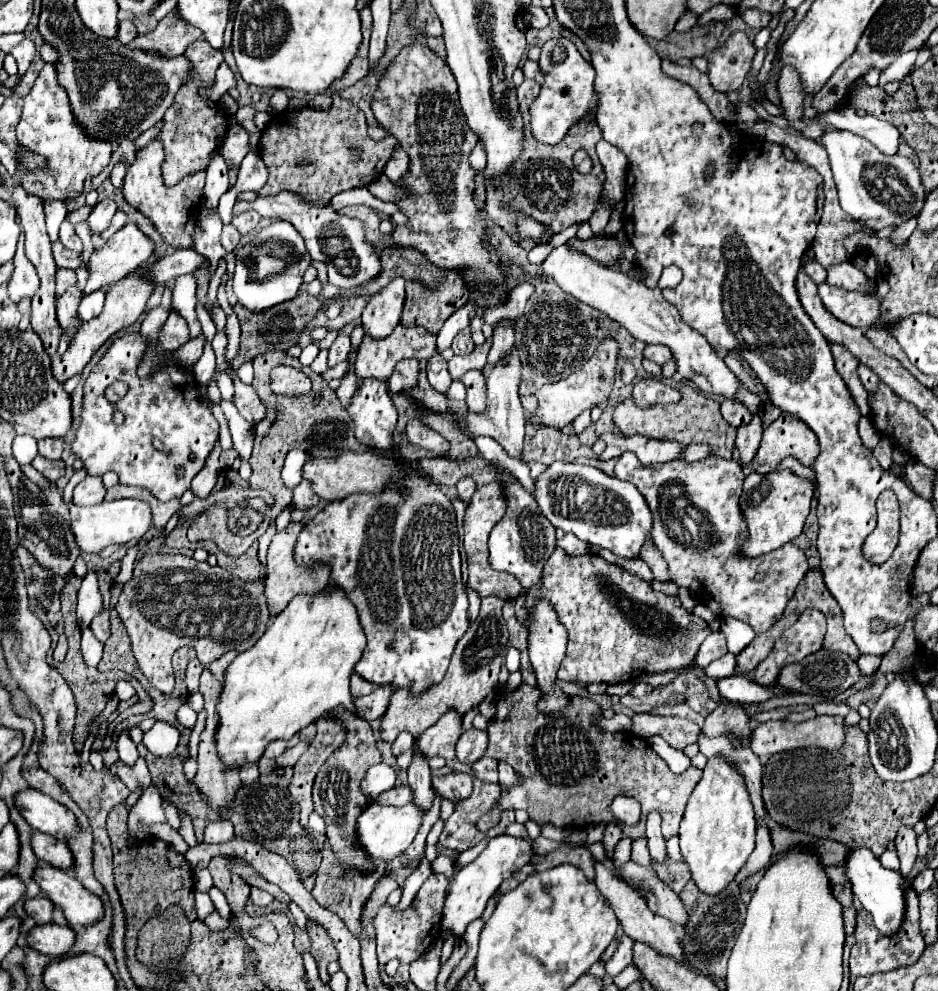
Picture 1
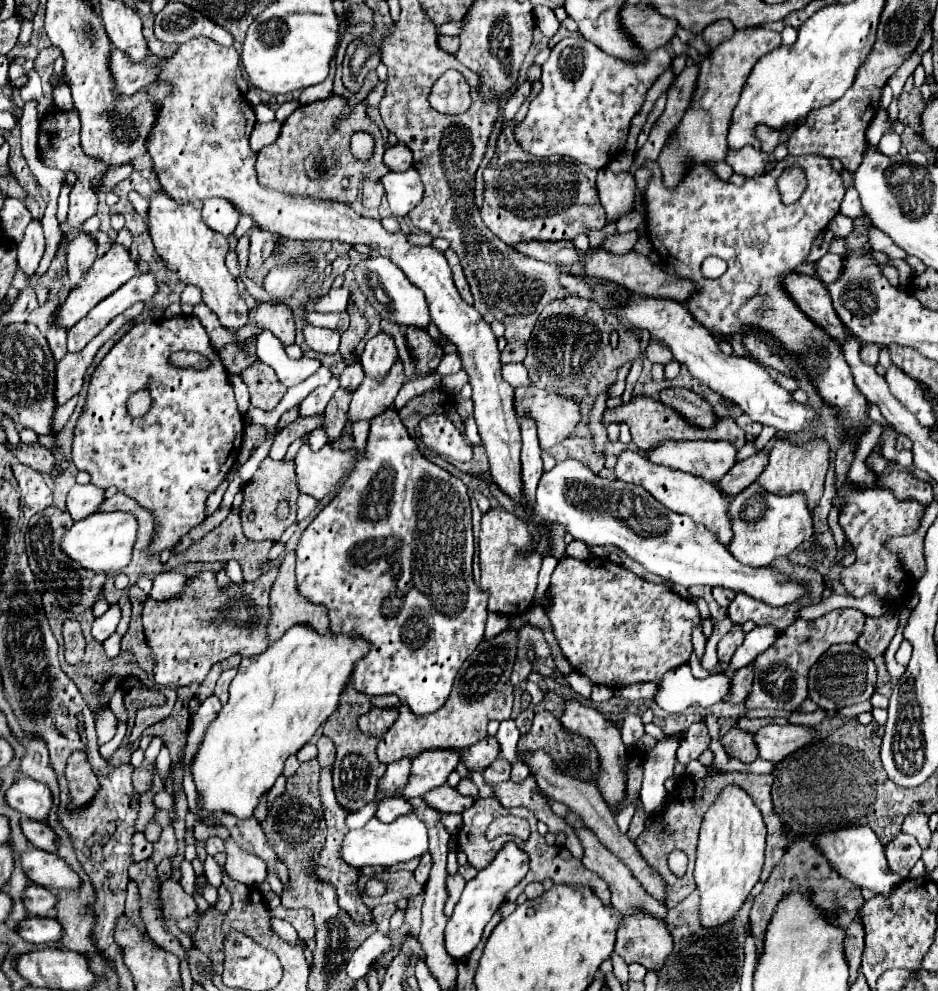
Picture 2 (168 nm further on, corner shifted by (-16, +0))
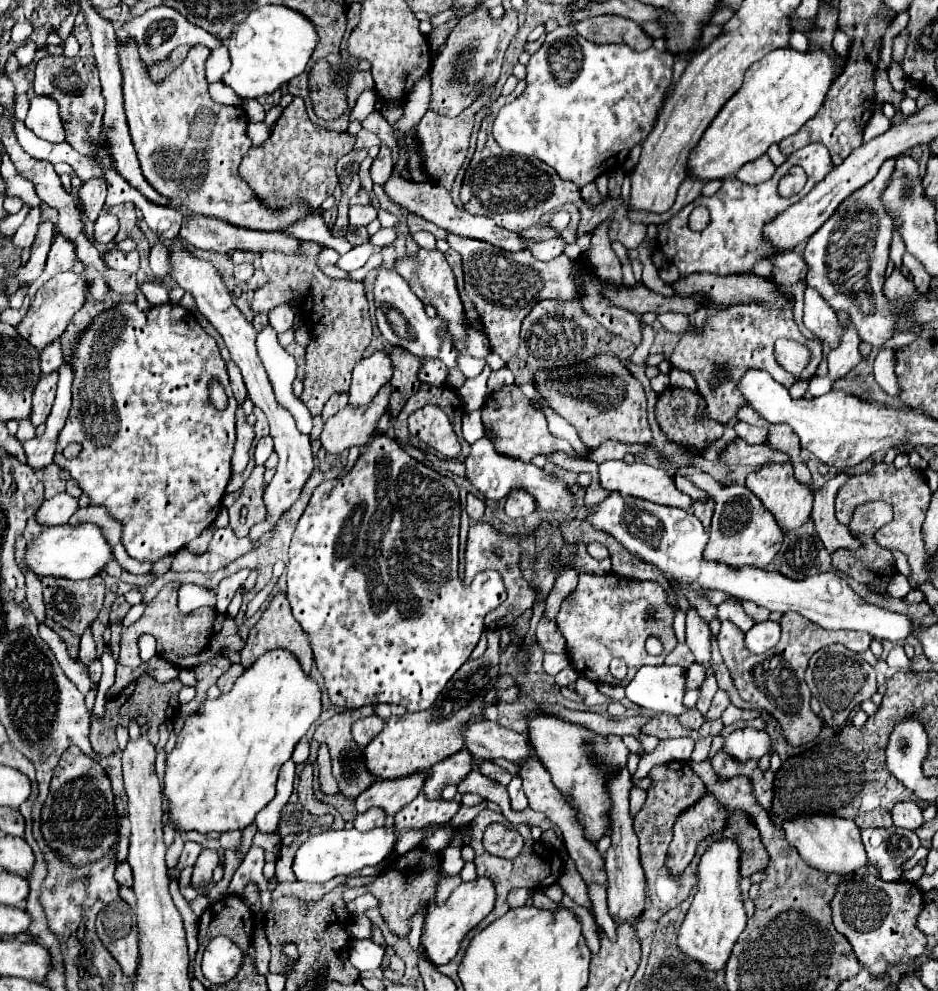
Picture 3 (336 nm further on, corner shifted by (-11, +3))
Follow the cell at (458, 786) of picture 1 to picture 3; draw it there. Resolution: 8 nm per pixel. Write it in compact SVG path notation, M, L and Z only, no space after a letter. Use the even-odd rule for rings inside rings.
M419 793L407 807L403 807L395 815L395 829L399 833L403 829L421 829L425 825L433 823L447 823L457 811L459 811L457 801L445 801L445 799L427 799L425 793Z

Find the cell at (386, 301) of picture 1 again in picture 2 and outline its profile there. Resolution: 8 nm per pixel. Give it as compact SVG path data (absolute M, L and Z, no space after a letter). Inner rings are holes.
M386 332L376 334L370 342L366 342L360 360L362 360L364 374L380 382L390 372L392 364L398 360L394 340Z

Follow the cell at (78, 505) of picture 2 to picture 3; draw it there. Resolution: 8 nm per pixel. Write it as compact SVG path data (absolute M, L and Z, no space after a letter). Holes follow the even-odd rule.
M59 493L47 501L43 501L43 505L37 511L37 519L43 525L65 525L71 515L79 509L79 499L71 497L69 493Z

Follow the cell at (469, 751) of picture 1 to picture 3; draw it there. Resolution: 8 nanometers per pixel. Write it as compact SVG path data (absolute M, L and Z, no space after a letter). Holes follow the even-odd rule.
M463 747L453 757L447 757L445 761L439 761L439 765L431 767L431 775L425 781L423 793L427 793L427 797L435 799L441 795L441 791L447 783L459 785L459 781L463 781L473 769L475 769L475 757L471 755L471 751L467 751Z

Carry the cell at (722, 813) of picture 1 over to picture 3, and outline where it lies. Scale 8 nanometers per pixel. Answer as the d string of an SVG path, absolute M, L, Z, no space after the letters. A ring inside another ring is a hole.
M735 837L713 841L707 847L707 851L701 855L697 865L697 893L679 929L677 943L681 951L713 971L723 969L733 949L733 943L737 941L739 933L745 929L747 923L741 887L739 887L741 881L739 857L741 857L741 847Z

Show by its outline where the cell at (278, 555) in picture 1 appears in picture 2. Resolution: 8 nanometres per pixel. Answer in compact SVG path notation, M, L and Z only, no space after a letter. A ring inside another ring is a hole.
M294 552L286 554L276 582L270 592L270 618L268 618L268 640L276 642L284 632L296 624L306 624L314 632L324 634L328 630L326 610L318 604L306 602L298 590L294 580Z

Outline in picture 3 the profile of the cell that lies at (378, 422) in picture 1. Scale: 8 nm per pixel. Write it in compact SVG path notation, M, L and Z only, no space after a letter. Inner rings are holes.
M375 431L367 443L367 449L363 455L359 455L357 463L349 469L347 475L339 479L323 481L305 513L301 515L297 529L293 533L291 545L289 545L289 565L287 565L287 597L293 609L295 619L303 625L303 629L311 637L311 645L315 649L315 665L319 667L321 675L325 677L325 687L329 691L329 697L339 707L357 709L361 705L377 705L377 703L395 703L405 707L409 713L425 711L429 709L447 681L453 677L453 673L469 659L473 647L477 645L485 625L483 617L499 607L507 593L503 587L500 575L496 571L487 570L476 575L470 586L463 585L459 579L459 517L461 517L461 503L459 503L459 487L453 479L439 475L437 471L429 469L427 465L415 461L407 451L399 447L395 439L391 439L385 433Z

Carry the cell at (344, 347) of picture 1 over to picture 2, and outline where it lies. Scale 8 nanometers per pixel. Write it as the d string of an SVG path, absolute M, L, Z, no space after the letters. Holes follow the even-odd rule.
M360 360L358 362L354 362L352 366L348 366L348 368L344 368L344 372L342 372L342 376L340 376L340 388L342 390L356 390L360 384L362 384L362 380L364 380L364 372L362 372L362 368L360 368Z

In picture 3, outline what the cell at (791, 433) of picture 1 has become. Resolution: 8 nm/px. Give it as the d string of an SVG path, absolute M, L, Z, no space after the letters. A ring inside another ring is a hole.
M765 463L757 471L747 475L747 487L751 493L755 493L771 513L775 513L775 519L785 531L797 529L811 517L811 507L813 507L813 491L809 485L801 483L795 479L793 465L787 463Z

